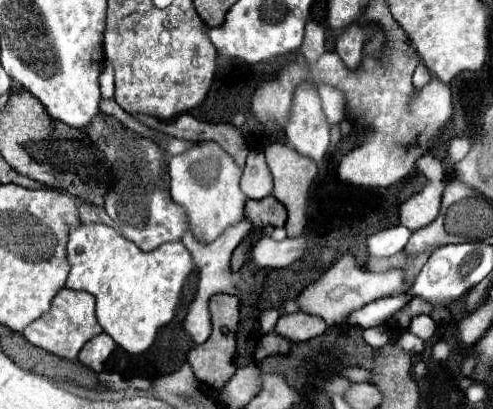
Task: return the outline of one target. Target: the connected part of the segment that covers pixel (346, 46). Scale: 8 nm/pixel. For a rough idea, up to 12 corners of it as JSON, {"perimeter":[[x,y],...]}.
{"perimeter":[[352,23],[336,41],[348,69],[362,61],[366,29]]}

